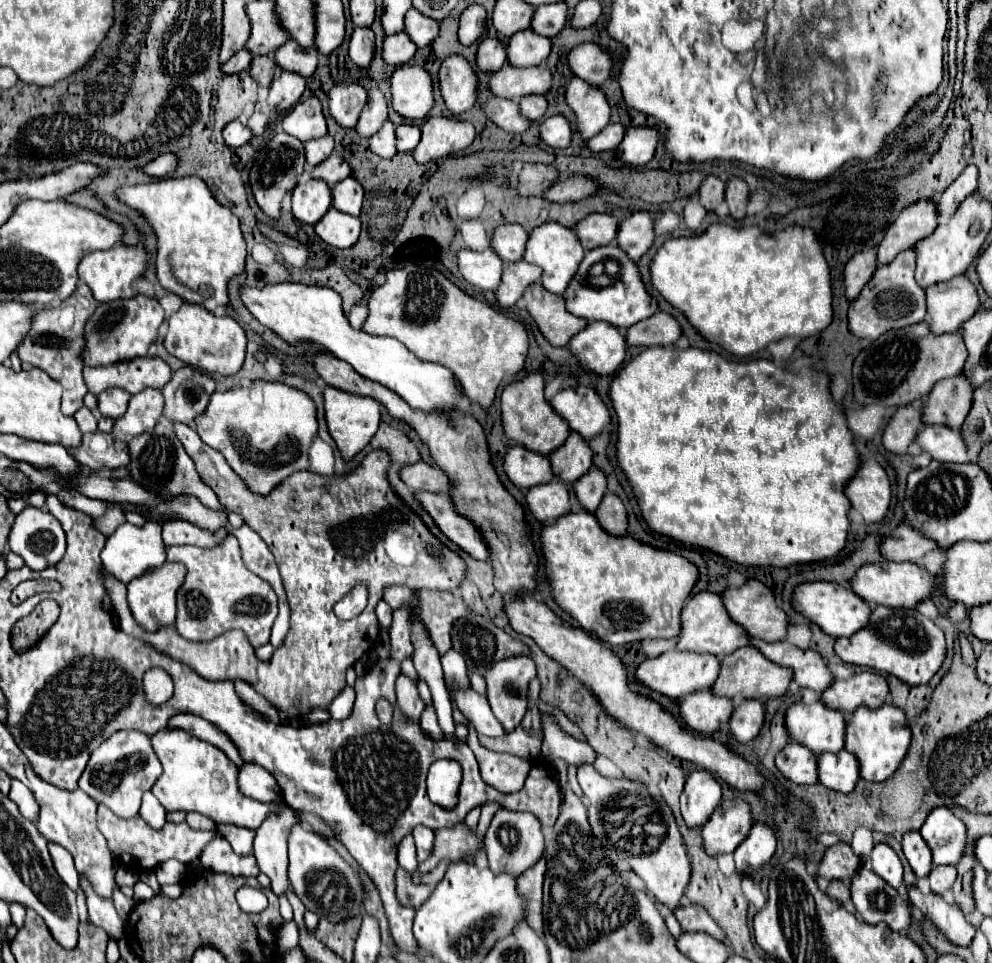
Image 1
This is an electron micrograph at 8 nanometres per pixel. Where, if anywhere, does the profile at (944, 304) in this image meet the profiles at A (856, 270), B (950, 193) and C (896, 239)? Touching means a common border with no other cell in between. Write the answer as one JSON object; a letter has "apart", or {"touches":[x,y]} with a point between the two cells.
{"A":"apart","B":"apart","C":"apart"}

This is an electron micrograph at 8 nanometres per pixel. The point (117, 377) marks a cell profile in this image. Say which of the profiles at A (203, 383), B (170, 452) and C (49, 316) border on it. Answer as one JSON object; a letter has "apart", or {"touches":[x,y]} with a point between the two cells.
{"A":{"touches":[168,381]},"B":"apart","C":{"touches":[84,379]}}

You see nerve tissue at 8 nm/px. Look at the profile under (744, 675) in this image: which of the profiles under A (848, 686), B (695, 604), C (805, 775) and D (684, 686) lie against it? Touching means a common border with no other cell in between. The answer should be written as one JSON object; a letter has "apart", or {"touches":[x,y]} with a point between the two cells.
{"A":"apart","B":{"touches":[734,650]},"C":"apart","D":{"touches":[716,674]}}

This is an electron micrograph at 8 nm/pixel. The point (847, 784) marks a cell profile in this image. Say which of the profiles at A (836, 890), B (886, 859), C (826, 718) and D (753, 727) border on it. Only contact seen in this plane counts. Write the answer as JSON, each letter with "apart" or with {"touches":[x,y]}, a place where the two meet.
{"A":"apart","B":"apart","C":{"touches":[830,752]},"D":"apart"}

